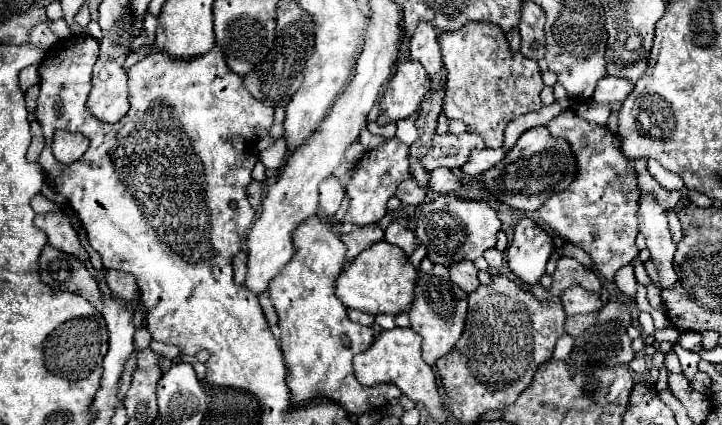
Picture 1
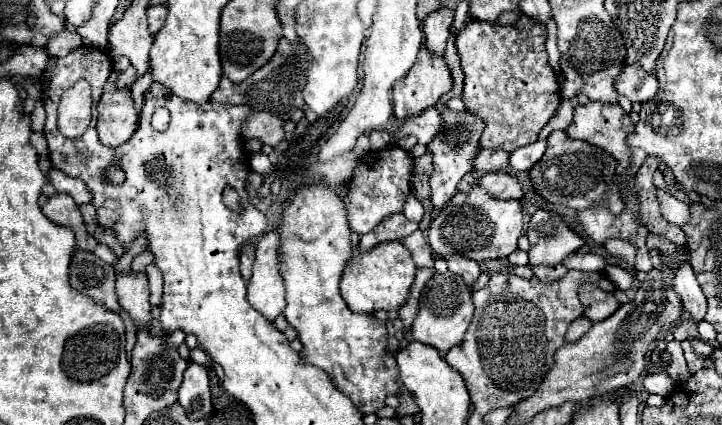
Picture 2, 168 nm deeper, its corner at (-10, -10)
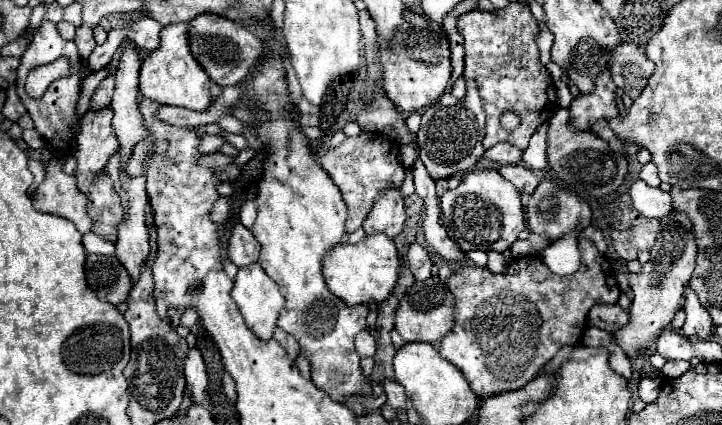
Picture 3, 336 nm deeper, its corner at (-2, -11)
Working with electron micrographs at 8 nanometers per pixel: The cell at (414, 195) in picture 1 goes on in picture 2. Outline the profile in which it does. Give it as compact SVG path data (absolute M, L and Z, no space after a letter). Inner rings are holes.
M450 109L442 111L442 133L428 143L428 151L434 157L434 173L430 177L430 201L432 201L432 211L440 211L446 201L450 201L456 193L456 185L460 183L460 179L472 171L472 155L476 155L476 149L480 147L478 139L480 139L480 131L482 131L482 119L476 119L472 113L462 111L462 113L454 113Z

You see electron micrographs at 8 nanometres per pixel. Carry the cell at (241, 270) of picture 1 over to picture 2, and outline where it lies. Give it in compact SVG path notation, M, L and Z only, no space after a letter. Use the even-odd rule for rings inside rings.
M246 245L240 253L240 271L246 281L250 281L250 269L254 263L254 245Z

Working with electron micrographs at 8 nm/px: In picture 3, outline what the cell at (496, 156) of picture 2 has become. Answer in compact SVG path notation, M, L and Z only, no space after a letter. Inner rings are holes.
M498 142L494 148L484 152L484 158L498 162L498 164L520 164L522 162L522 150L512 146L510 142Z

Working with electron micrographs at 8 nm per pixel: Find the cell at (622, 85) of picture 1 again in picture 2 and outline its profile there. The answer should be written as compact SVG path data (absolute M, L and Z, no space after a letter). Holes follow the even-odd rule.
M626 65L622 69L622 73L616 77L614 87L616 87L618 95L628 97L632 103L644 103L656 95L658 81L654 75L640 71L640 67Z

